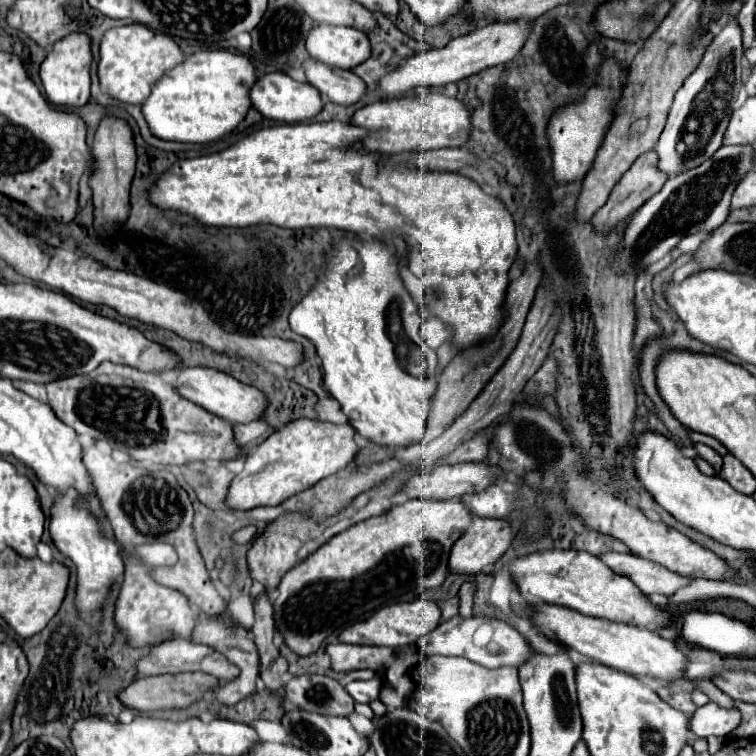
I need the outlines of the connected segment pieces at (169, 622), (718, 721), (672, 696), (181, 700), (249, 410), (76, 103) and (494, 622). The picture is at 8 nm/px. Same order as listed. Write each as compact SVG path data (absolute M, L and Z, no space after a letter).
M148 544L142 546L142 558L144 558L142 564L136 562L134 558L130 558L126 564L122 592L116 602L118 630L122 630L128 636L128 642L132 642L132 646L154 646L156 642L168 640L172 636L190 638L198 614L190 610L188 598L172 588L156 584L148 574L148 566L176 562L176 552L168 544Z
M708 702L690 716L690 730L698 738L708 736L728 736L740 724L738 710L726 710Z
M658 688L656 692L658 692L658 696L660 696L666 704L674 706L676 710L680 710L680 712L684 712L684 714L692 714L692 712L696 710L696 704L692 702L690 694L686 694L686 692L674 692L672 688Z
M184 672L184 674L164 674L164 676L148 676L148 678L138 678L134 680L126 690L118 694L118 700L140 712L152 712L152 710L166 710L166 708L186 708L194 700L200 700L210 688L218 684L218 678L208 676L204 672Z
M182 368L178 378L172 382L172 386L178 390L178 394L182 398L188 398L194 404L200 404L204 410L234 422L252 422L258 420L260 414L266 408L266 398L262 392L258 392L254 386L246 386L242 382L238 382L236 378L232 378L230 374L224 374L220 370L212 370L212 368Z
M70 34L56 42L40 66L40 80L54 106L82 108L90 98L90 40L84 34Z
M456 614L454 618L442 622L432 634L418 640L418 648L432 656L462 656L476 664L482 664L486 668L500 668L500 666L518 666L522 664L530 654L532 648L526 644L526 640L520 636L516 628L512 628L508 622L494 618L494 616L482 616L474 614L470 618L462 618Z

